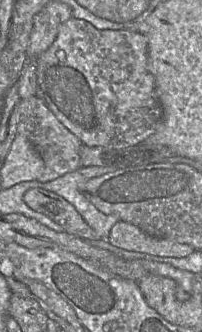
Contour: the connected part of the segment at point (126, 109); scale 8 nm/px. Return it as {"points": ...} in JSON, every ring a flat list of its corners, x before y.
{"points":[[71,17,61,24,53,44,36,58,36,96,82,144,112,149,139,145,158,128,162,116,155,78,149,70,145,35,99,30]]}

